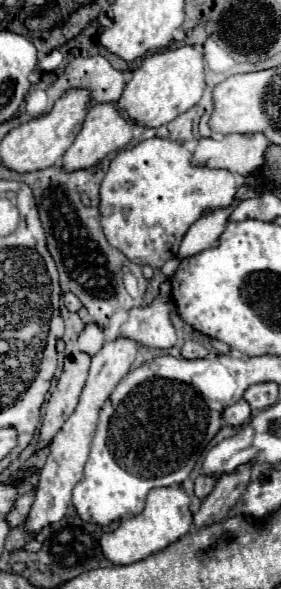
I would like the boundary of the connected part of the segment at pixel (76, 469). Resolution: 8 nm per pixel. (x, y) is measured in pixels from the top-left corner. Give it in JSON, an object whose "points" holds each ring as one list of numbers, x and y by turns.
{"points":[[118,336,114,340,108,340,102,346,102,350,96,356,92,356,88,382,82,390,80,402,78,402,74,414,64,422,64,426,60,428,60,432,54,436,54,440,50,444,50,454,46,458,46,464,44,464,42,472,40,472,36,498,34,498,32,510,30,510,30,514,26,518,26,524,24,524,24,528,28,532,36,534,40,528,64,518,64,514,70,506,72,488,82,478,82,470,84,470,84,464,88,460,90,440,92,440,96,424,98,424,98,410,104,404,104,400,110,396,110,392,116,388,120,378,130,370,130,364,134,362,134,358,138,354,138,348,140,348,140,344,136,340,132,340,128,336]]}

